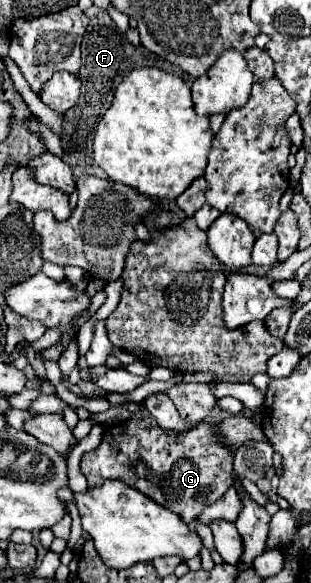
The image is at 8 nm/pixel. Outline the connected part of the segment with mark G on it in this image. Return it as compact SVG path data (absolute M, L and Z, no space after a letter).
M235 415L223 419L221 425L227 441L231 441L231 451L215 441L215 429L211 429L211 423L207 421L199 423L195 429L187 429L187 433L167 433L165 429L159 429L153 417L119 421L105 429L103 441L95 451L81 457L81 471L91 489L105 479L119 479L141 489L159 505L179 513L185 523L191 523L233 485L235 449L239 449L243 441L267 441L261 425L253 419Z

